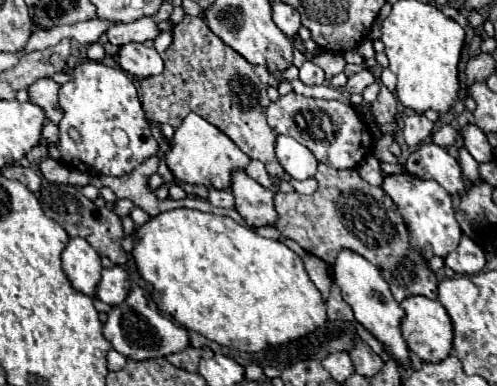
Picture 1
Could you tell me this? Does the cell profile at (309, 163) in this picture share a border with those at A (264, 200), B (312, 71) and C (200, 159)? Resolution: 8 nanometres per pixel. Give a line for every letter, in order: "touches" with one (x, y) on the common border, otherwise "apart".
A: apart
B: apart
C: apart

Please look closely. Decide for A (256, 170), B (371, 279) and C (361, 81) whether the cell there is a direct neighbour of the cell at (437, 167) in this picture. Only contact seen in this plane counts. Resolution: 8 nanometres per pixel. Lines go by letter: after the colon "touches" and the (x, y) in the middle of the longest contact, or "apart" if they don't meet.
A: apart
B: apart
C: apart

